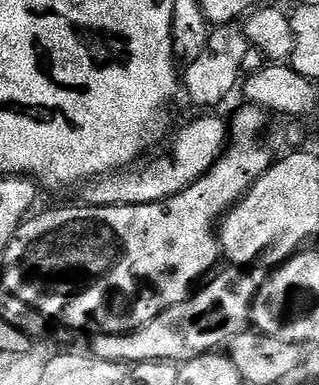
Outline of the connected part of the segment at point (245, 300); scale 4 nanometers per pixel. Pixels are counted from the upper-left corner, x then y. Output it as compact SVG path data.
M228 267L225 273L219 273L201 284L188 300L162 311L141 329L135 329L132 333L101 333L93 336L91 356L106 359L106 363L129 367L147 361L183 363L219 350L223 341L231 343L237 337L243 337L250 329L257 282L243 277L240 274L243 272L236 267Z

